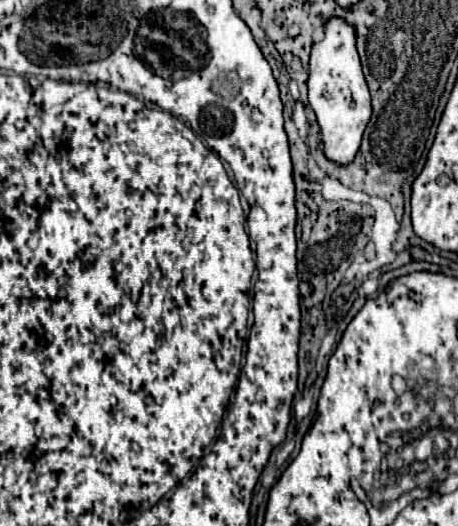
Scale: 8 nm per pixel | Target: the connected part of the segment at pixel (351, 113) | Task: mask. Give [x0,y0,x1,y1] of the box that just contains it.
[309,18,371,164]

